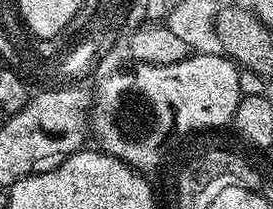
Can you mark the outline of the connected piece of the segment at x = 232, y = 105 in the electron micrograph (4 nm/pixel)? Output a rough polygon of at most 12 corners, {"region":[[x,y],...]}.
{"region":[[220,54],[140,62],[93,90],[89,134],[140,172],[179,130],[232,121]]}

